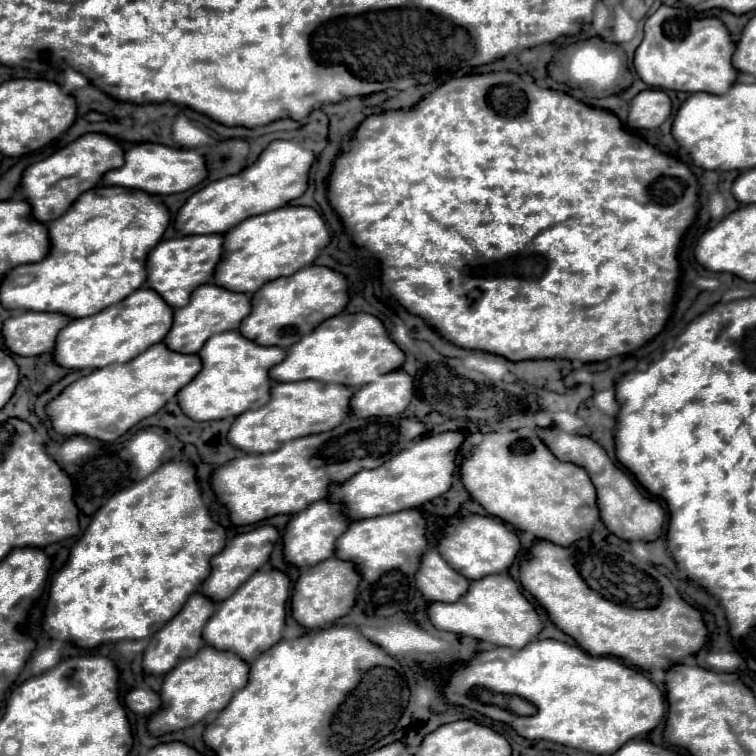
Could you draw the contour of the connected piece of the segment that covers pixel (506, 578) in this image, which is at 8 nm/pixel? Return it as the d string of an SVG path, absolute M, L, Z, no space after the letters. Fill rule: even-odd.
M497 573L483 577L481 581L471 581L467 595L457 603L431 603L429 619L441 631L459 633L485 643L513 649L529 645L529 641L535 641L543 631L539 613L535 611L533 603L521 593L519 585L511 579L509 573Z

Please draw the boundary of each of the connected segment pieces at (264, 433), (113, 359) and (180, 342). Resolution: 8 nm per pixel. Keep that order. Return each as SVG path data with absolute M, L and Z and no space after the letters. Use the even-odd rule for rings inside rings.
M321 381L275 383L271 401L265 407L245 411L235 419L229 441L245 453L269 453L293 437L323 433L325 429L333 429L333 425L341 425L341 421L349 417L349 397L353 397L353 391L345 385L325 385Z
M141 287L121 303L103 309L97 315L73 319L61 329L57 335L55 361L67 369L101 369L125 363L137 357L137 353L143 353L149 345L161 343L165 329L169 329L169 317L173 317L173 307L169 307L151 287Z
M215 283L201 285L191 293L191 301L187 307L175 309L173 327L165 337L165 343L169 349L179 353L199 353L205 341L213 333L225 333L237 329L241 321L249 315L249 309L251 309L251 301L247 293L229 293L229 289L221 289Z

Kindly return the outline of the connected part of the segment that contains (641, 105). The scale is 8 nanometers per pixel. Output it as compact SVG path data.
M645 89L635 97L629 109L629 127L633 129L657 129L673 111L669 95L661 89Z

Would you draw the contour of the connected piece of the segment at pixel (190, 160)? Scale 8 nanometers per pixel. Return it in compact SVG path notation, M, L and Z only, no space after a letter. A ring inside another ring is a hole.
M141 143L125 151L125 165L121 169L109 171L103 177L103 183L141 189L149 195L171 195L197 187L201 181L207 179L207 175L209 175L207 159L195 149L173 149L157 143Z

